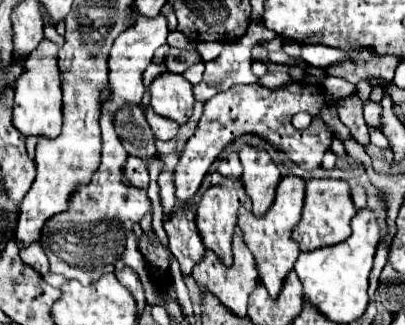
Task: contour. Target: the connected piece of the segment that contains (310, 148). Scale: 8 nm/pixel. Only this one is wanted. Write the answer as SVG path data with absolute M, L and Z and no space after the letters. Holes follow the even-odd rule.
M290 82L282 88L270 90L260 84L252 86L234 86L224 94L216 94L204 104L204 114L198 122L194 136L186 142L186 148L180 154L180 164L176 166L174 182L176 182L176 198L178 204L186 204L194 192L200 188L204 174L208 172L210 164L218 158L222 148L232 142L236 136L254 132L264 136L276 148L288 152L292 162L302 164L306 170L314 170L322 164L322 156L332 140L332 130L318 118L320 108L324 106L324 92L322 86L314 86L308 82ZM298 112L308 112L312 118L310 126L304 130L296 130L292 126L292 116Z

